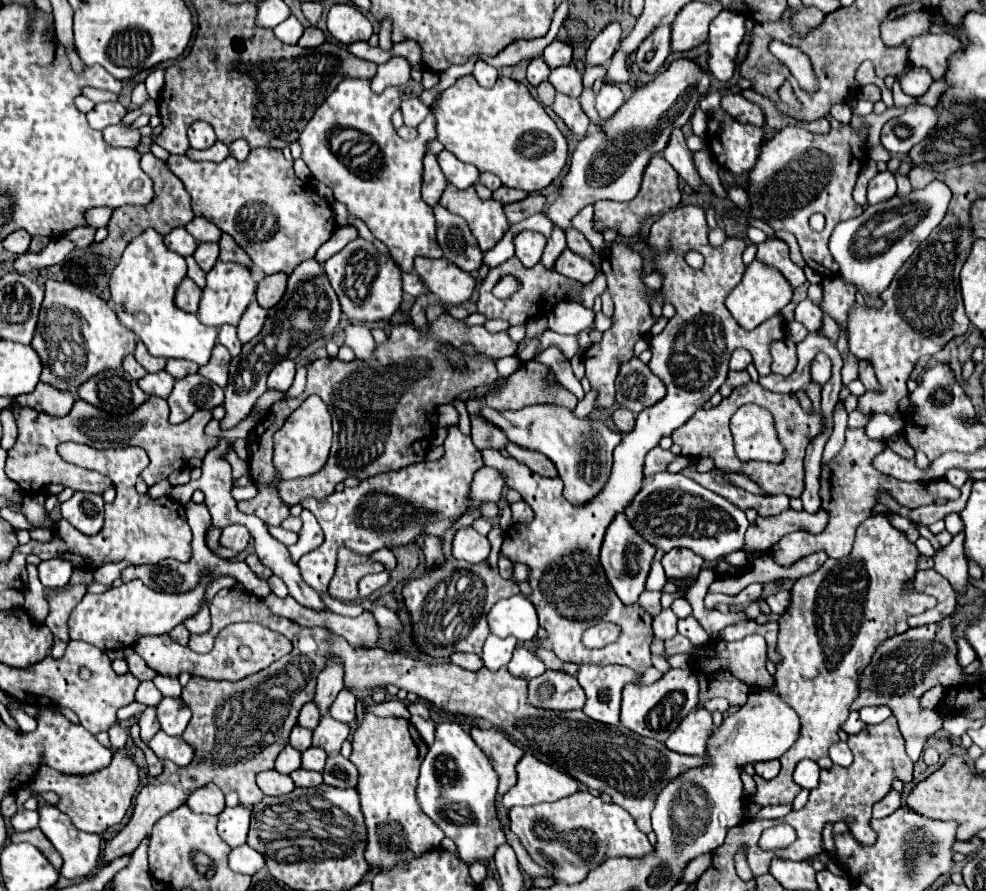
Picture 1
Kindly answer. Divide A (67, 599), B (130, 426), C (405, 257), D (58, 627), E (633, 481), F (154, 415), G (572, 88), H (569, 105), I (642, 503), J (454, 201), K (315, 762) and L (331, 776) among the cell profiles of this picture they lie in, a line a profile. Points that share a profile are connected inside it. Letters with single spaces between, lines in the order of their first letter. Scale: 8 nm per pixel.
A D
B F
C
E
G
H
I
J
K
L

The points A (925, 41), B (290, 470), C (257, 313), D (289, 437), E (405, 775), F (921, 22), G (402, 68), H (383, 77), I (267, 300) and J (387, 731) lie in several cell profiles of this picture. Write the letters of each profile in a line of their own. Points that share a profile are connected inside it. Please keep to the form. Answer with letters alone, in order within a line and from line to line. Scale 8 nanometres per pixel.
A
B D
C
E J
F
G H
I

